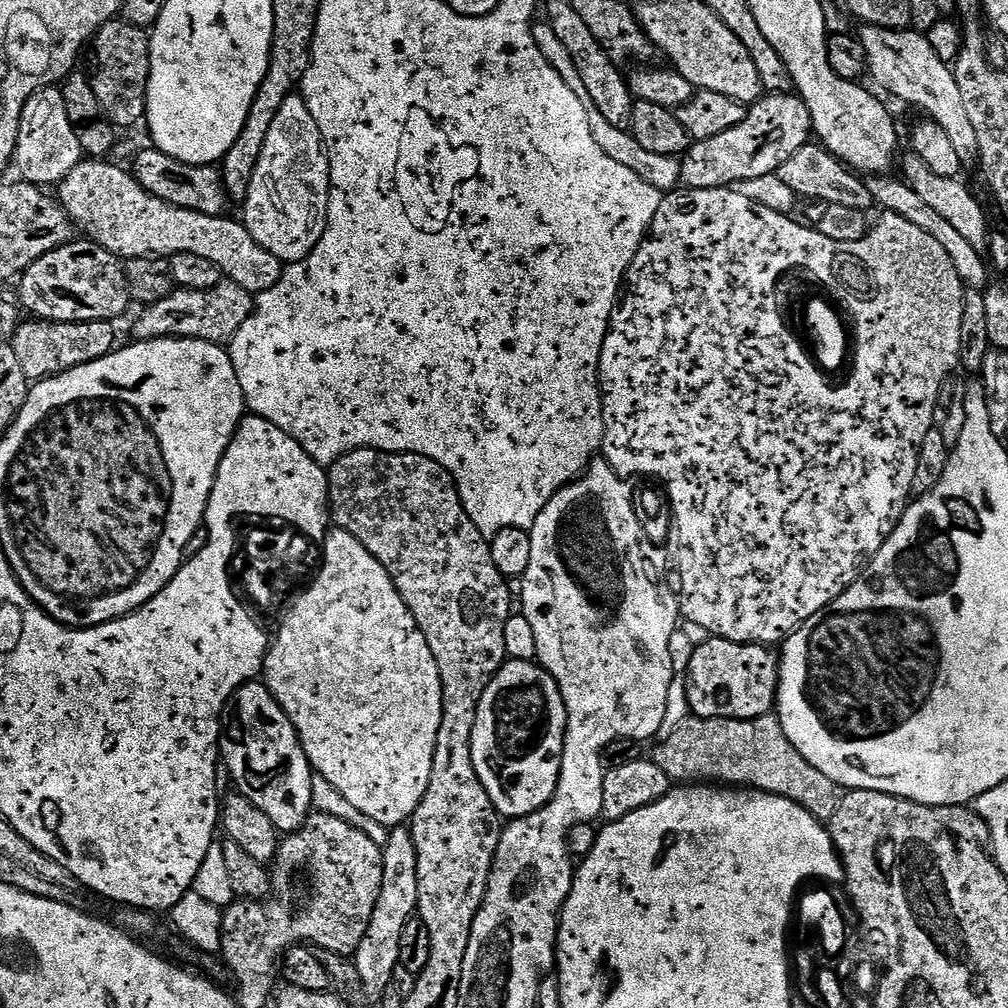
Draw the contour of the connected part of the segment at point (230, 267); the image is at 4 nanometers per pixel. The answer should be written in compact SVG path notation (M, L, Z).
M84 158L79 164L59 181L60 196L58 203L77 229L80 228L85 237L104 248L117 258L169 258L178 254L197 255L212 264L217 273L225 272L227 279L233 284L242 286L249 294L259 294L273 283L272 264L274 258L262 246L258 246L250 238L243 223L239 219L227 220L224 214L207 216L194 210L186 210L182 206L174 206L170 202L162 202L162 198L154 198L146 189L137 183L129 171L116 164L107 164L104 158Z

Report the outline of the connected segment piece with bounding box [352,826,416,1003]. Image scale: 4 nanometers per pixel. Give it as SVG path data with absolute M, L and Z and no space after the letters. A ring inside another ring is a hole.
M396 826L387 835L388 845L385 843L382 848L382 891L368 928L352 955L352 972L360 982L360 992L372 1003L379 1001L391 985L389 982L394 968L400 962L400 931L416 912L416 851L412 845L412 833L407 827Z

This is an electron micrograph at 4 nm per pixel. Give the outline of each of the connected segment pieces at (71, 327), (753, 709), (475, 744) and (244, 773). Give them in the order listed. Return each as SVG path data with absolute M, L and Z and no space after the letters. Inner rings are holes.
M28 318L25 324L24 321L17 323L10 336L10 347L20 371L29 381L35 382L110 355L118 344L112 327L106 320L55 324L52 320Z
M719 638L705 639L705 644L693 647L686 672L688 672L688 704L691 715L702 718L730 718L731 720L753 720L759 716L767 716L774 708L774 673L778 668L778 660L771 656L769 649L763 644L739 644Z
M509 659L491 673L476 701L472 722L470 754L472 765L501 817L519 818L537 812L548 803L549 792L555 789L560 776L560 755L564 749L564 700L552 677L531 660Z
M245 682L223 701L219 721L222 731L218 741L218 752L219 755L224 755L228 776L236 783L235 791L260 810L275 829L284 834L295 832L310 812L314 773L290 718L278 706L278 702L268 692L264 683Z

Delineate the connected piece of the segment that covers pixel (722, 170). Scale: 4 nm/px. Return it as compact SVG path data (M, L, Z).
M796 94L791 96L768 96L756 101L743 113L742 119L728 130L714 134L712 138L695 141L680 165L680 178L690 188L727 188L750 178L771 176L780 165L806 143L812 132L810 114Z

